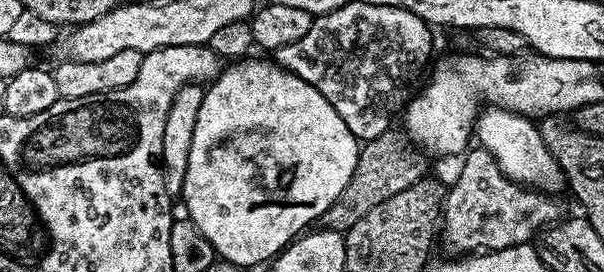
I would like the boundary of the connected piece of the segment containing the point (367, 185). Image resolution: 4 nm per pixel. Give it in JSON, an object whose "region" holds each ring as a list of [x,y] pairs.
{"region":[[[388,130],[366,141],[359,149],[349,186],[345,186],[337,202],[333,202],[321,217],[322,227],[329,232],[347,233],[354,224],[361,222],[361,218],[365,218],[365,214],[369,214],[369,210],[373,210],[373,206],[381,206],[385,198],[393,198],[393,194],[401,194],[401,190],[409,190],[413,182],[424,179],[428,175],[426,159],[428,157],[422,151],[409,146],[406,135],[399,130]]]}

